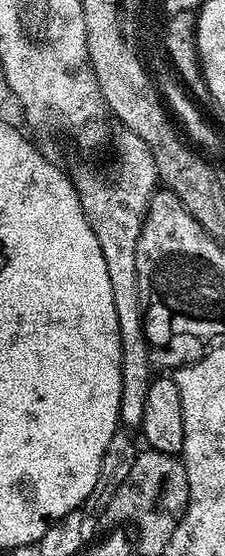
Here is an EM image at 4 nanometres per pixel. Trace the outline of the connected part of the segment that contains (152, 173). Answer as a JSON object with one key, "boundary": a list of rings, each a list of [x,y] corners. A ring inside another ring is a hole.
{"boundary":[[[127,130],[121,131],[116,144],[120,147],[120,169],[116,172],[116,180],[103,180],[100,176],[75,177],[76,191],[80,193],[82,210],[86,214],[86,222],[90,230],[94,230],[94,238],[98,238],[98,246],[102,246],[102,258],[106,258],[106,271],[110,278],[110,290],[114,290],[114,311],[118,313],[118,334],[122,338],[122,398],[120,399],[120,424],[125,429],[139,429],[142,422],[142,410],[146,410],[146,394],[154,379],[152,354],[148,339],[144,333],[144,307],[138,294],[138,238],[142,234],[142,222],[146,218],[146,210],[150,206],[150,198],[160,184],[158,166],[154,166],[154,156],[150,154],[150,146],[138,138],[138,134]]]}

